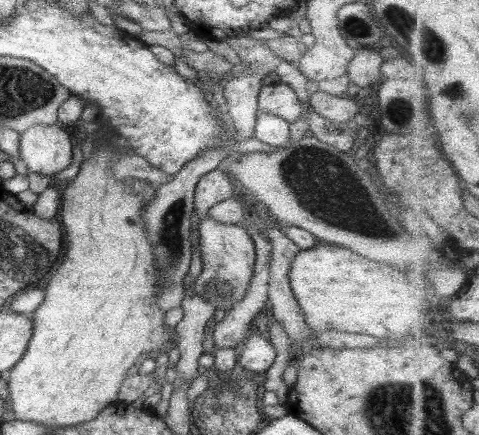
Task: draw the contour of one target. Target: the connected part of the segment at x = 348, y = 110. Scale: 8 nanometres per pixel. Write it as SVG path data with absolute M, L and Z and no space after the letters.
M311 88L311 97L308 99L310 108L313 108L327 123L341 124L347 122L358 112L355 101L349 98L327 95L327 92L319 92Z

